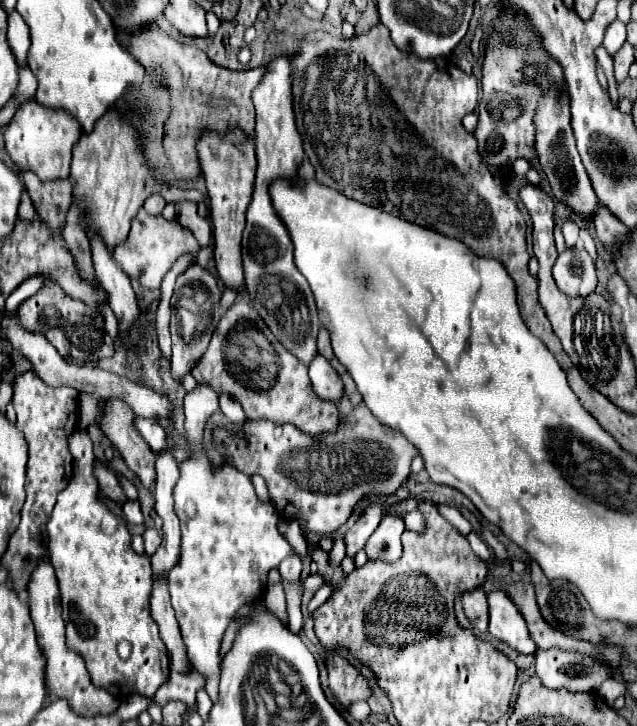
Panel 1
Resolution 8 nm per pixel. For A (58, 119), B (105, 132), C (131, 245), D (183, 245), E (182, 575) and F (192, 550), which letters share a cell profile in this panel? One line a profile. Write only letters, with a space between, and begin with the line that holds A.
A
B
C D
E F

